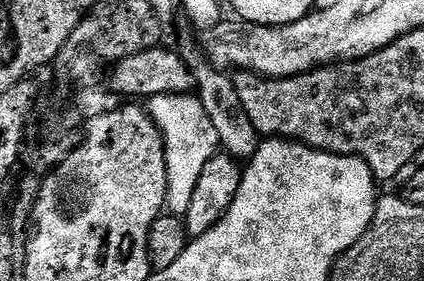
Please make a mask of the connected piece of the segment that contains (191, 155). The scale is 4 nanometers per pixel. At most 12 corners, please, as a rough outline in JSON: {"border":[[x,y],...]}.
{"border":[[193,93],[149,99],[166,149],[166,204],[185,216],[220,143]]}

